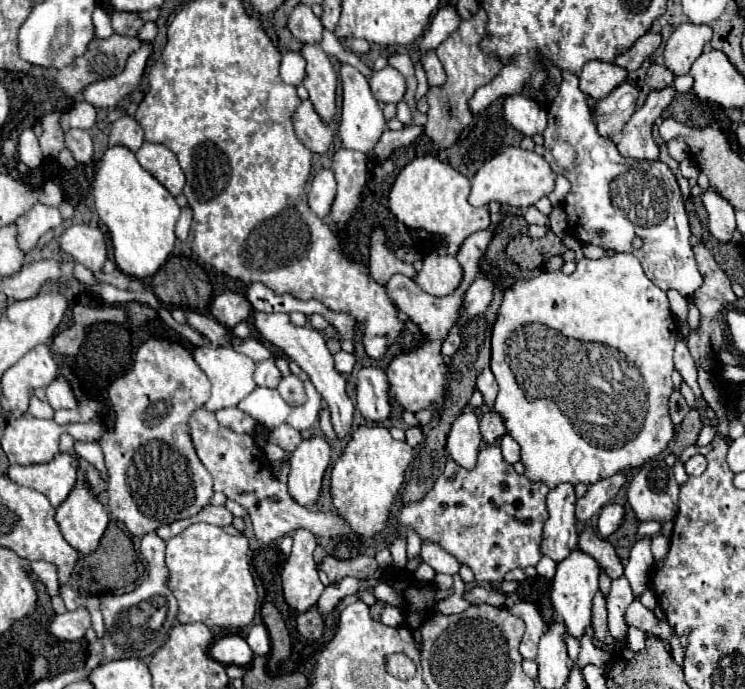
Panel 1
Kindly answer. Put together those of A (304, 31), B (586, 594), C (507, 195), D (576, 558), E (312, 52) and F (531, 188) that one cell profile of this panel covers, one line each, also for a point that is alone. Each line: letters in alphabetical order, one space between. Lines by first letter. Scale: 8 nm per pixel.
A
B D
C F
E

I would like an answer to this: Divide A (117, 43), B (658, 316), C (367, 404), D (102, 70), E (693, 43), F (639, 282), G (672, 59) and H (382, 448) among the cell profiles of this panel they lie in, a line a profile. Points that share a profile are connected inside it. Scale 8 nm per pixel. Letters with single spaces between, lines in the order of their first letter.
A D
B F
C
E G
H

